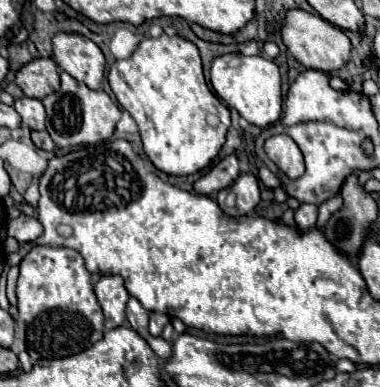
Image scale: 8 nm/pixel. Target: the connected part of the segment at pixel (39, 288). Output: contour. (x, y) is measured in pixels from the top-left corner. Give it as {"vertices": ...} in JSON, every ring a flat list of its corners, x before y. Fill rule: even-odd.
{"vertices":[[34,246,20,262,16,294,18,326,24,328,26,348,32,360,72,356,102,338,104,316,90,284,90,272,76,250]]}

